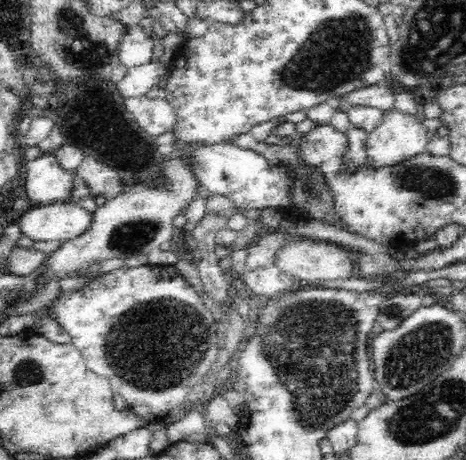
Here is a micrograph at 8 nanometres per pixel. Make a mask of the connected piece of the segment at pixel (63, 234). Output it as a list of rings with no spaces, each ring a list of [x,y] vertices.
[[[78,203],[33,205],[19,219],[21,233],[33,241],[65,242],[80,237],[91,227],[93,212]]]

